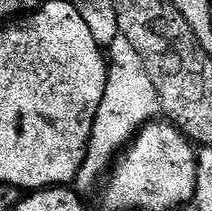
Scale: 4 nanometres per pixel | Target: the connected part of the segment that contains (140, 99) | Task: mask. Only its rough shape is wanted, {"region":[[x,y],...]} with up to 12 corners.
{"region":[[121,34],[77,191],[100,184],[159,115],[156,86]]}

